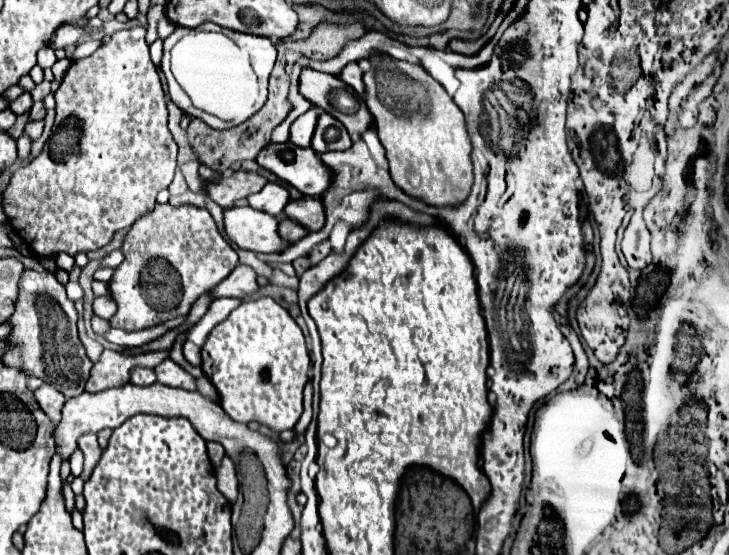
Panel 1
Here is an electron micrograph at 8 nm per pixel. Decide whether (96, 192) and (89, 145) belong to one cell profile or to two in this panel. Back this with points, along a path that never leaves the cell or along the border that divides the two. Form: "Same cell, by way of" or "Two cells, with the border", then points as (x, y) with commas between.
Same cell, by way of (98, 184), (97, 162)

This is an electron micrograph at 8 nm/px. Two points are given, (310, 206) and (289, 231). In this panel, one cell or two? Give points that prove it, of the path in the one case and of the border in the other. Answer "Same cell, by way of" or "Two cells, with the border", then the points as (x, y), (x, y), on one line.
Two cells, with the border (280, 217), (286, 217), (287, 219), (296, 221), (298, 224), (301, 224), (305, 229), (307, 229), (307, 232)

